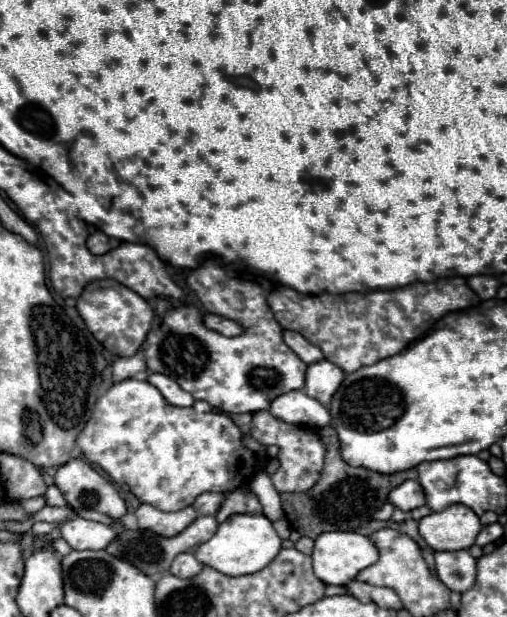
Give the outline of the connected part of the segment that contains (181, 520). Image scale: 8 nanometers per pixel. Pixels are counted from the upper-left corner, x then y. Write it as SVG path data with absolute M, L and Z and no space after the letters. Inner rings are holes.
M142 503L136 509L136 517L138 517L140 529L150 529L158 535L174 537L180 531L184 531L198 517L198 511L194 511L194 507L184 507L180 511L166 513L166 511L160 511L160 509L152 507L152 505Z

